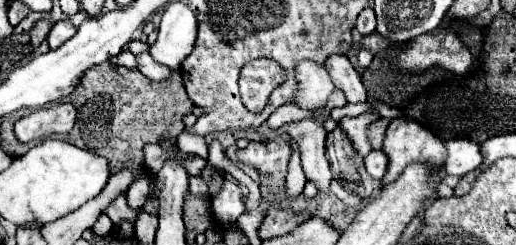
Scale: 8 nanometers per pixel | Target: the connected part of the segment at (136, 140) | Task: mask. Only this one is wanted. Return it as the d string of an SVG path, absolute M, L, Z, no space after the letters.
M108 61L90 67L80 85L69 96L58 102L72 103L76 109L80 109L80 149L96 151L96 155L108 159L110 173L118 173L120 169L132 169L134 179L140 179L148 173L144 165L144 145L146 143L160 143L164 137L172 143L176 141L178 133L184 129L182 117L186 113L192 113L194 105L190 107L190 99L186 95L184 85L180 87L180 71L172 71L168 79L164 81L152 81L146 79L138 69L126 69L126 67L114 67Z

